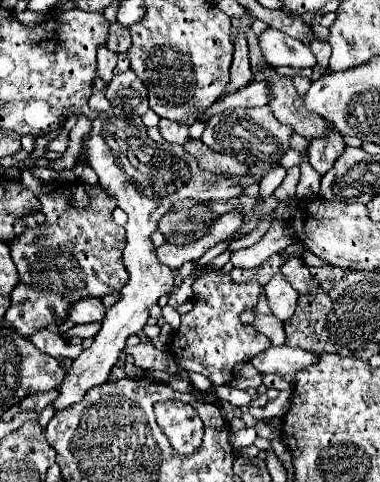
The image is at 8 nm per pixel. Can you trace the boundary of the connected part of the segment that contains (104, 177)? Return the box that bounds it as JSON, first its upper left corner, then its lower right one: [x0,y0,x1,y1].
[51,112,261,410]

